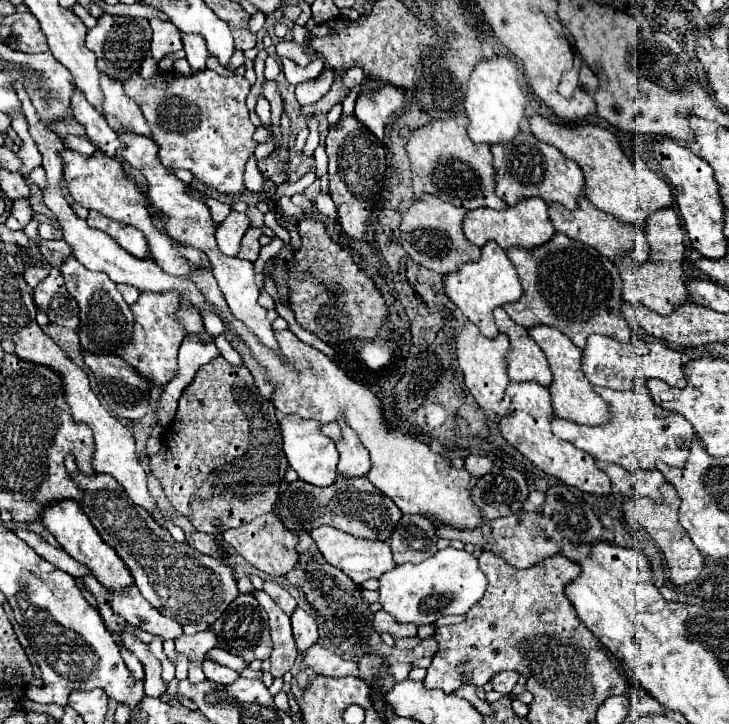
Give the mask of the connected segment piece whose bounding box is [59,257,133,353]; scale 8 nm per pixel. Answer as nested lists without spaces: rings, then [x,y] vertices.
[[[67,257],[59,267],[67,291],[75,297],[81,309],[81,327],[79,341],[81,347],[93,353],[113,353],[117,347],[123,347],[131,341],[133,335],[133,315],[121,293],[117,291],[115,281],[105,273],[95,273],[85,269],[75,257]]]

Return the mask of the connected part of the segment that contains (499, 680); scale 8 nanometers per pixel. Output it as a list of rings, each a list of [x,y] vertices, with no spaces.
[[[499,671],[497,675],[493,675],[491,683],[493,683],[493,689],[499,691],[501,695],[509,695],[511,689],[515,687],[519,679],[519,673],[517,671]]]

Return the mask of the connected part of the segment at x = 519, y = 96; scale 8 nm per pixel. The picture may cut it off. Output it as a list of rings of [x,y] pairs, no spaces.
[[[495,55],[483,59],[469,75],[467,95],[465,95],[465,113],[469,117],[469,137],[475,143],[509,143],[521,129],[521,123],[527,113],[527,93],[519,81],[517,63],[505,55]]]

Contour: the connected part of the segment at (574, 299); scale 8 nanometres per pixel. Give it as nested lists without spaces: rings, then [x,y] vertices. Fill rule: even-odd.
[[[555,233],[545,245],[535,249],[515,247],[507,251],[507,257],[515,265],[523,287],[519,301],[503,305],[515,323],[523,327],[551,325],[565,333],[579,349],[585,347],[591,333],[607,335],[619,343],[631,341],[631,329],[619,311],[623,281],[619,269],[605,255],[563,233]]]

